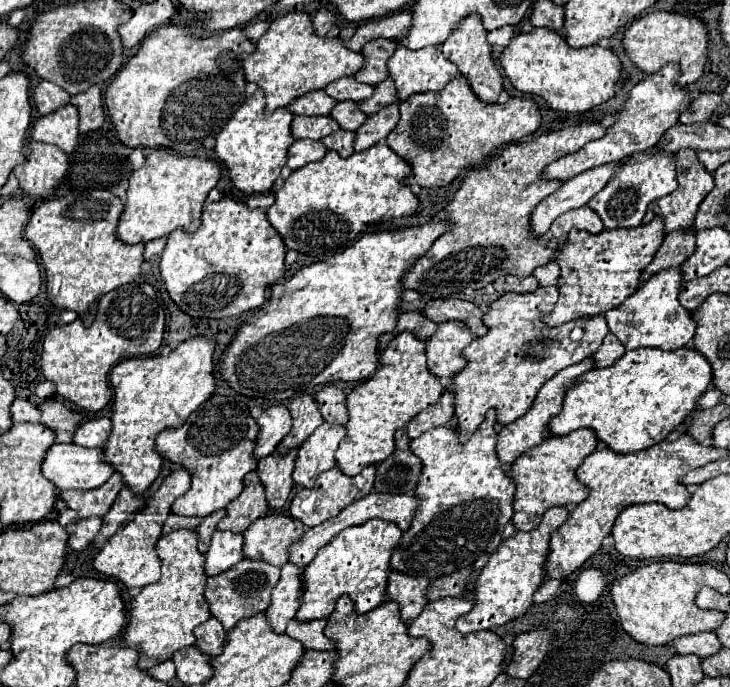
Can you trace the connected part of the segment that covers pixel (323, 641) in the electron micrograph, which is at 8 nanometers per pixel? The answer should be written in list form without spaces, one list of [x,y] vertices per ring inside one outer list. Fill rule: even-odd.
[[[325,618],[321,620],[291,620],[287,624],[287,634],[295,640],[301,640],[307,650],[331,650],[331,640],[323,636],[323,624],[327,624]]]

